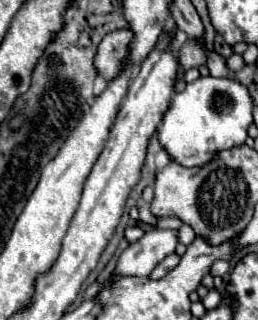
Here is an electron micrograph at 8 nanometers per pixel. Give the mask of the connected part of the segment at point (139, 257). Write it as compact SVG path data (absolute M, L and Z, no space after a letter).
M151 229L137 243L129 245L117 261L115 273L125 275L149 275L159 261L175 251L179 243L177 229Z

